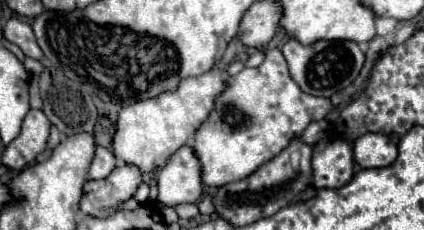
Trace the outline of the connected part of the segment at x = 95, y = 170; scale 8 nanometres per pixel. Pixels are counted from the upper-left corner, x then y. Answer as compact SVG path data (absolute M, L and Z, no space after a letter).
M97 146L93 164L89 168L89 178L93 178L93 180L107 178L113 172L115 166L117 166L117 158L113 156L113 152L107 150L107 148L103 148L103 146Z

